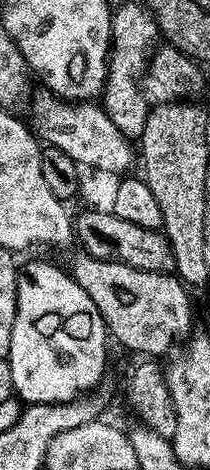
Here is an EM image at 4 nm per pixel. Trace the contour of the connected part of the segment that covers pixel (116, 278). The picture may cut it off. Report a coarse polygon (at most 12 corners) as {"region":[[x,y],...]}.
{"region":[[81,252],[70,275],[115,344],[160,359],[193,332],[172,273]]}

